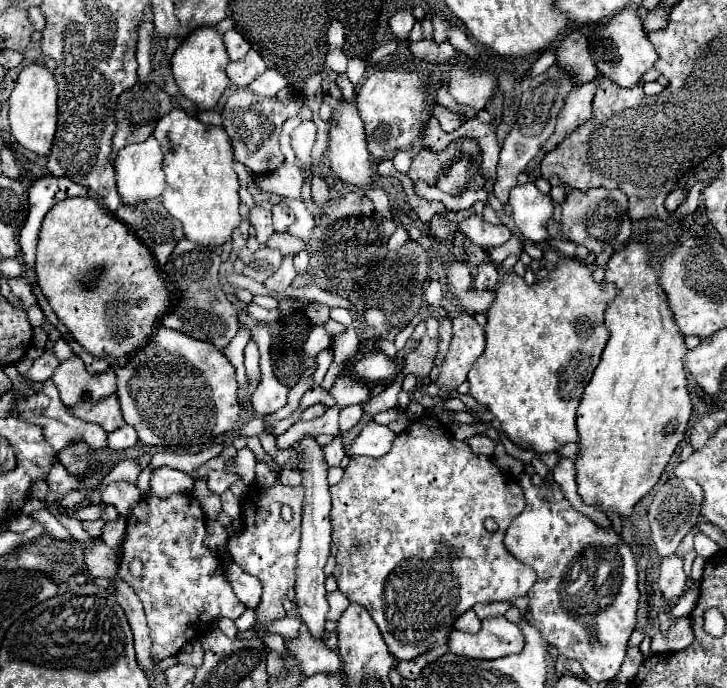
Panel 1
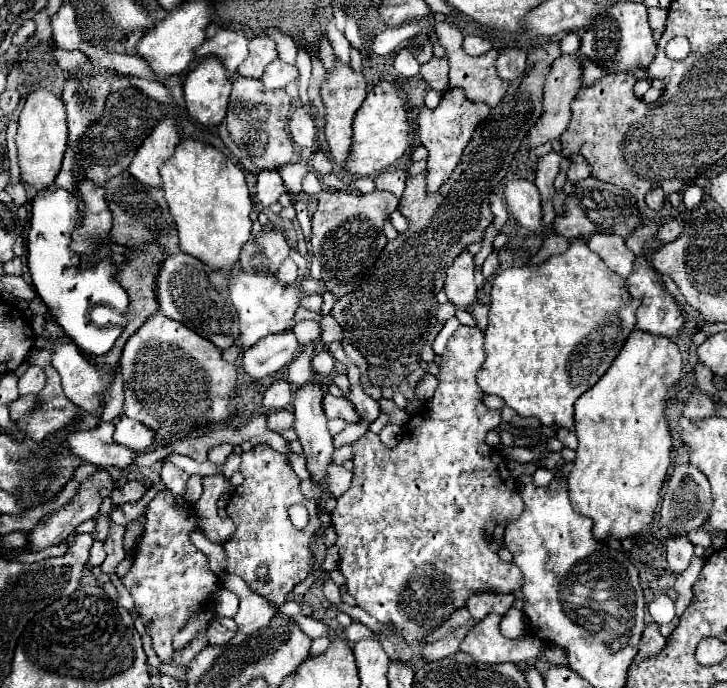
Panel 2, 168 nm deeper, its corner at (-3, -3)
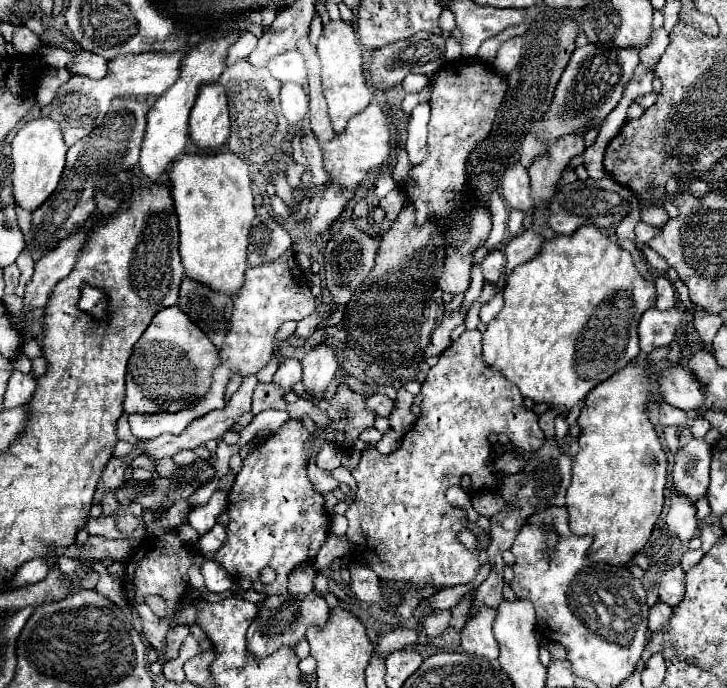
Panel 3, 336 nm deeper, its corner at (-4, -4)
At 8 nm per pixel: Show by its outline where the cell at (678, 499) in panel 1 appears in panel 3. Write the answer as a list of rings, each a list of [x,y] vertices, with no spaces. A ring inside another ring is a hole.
[[[691,439],[675,453],[673,461],[673,491],[697,503],[701,497],[705,497],[709,487],[711,445]]]

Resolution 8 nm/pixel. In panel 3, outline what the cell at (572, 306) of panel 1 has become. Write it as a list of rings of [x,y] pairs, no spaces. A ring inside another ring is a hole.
[[[583,225],[579,227],[573,235],[565,237],[565,235],[557,235],[555,239],[551,241],[545,241],[539,255],[535,259],[531,259],[529,263],[525,265],[519,265],[515,267],[515,271],[509,271],[505,275],[505,287],[503,287],[503,299],[505,299],[505,305],[503,309],[497,313],[497,317],[487,325],[487,331],[483,333],[483,361],[499,371],[507,381],[515,383],[521,391],[523,397],[529,397],[533,399],[535,403],[545,403],[545,405],[551,405],[555,409],[561,409],[561,411],[571,411],[593,387],[597,387],[599,383],[607,381],[613,373],[617,373],[619,369],[623,369],[631,359],[635,359],[639,355],[639,339],[637,339],[637,325],[639,325],[639,317],[643,315],[643,311],[647,311],[649,307],[655,305],[655,299],[657,299],[657,293],[655,293],[655,287],[653,283],[645,281],[635,265],[633,265],[633,259],[631,259],[631,253],[617,247],[615,243],[609,241],[609,237],[601,231],[601,229],[595,229],[593,225]]]

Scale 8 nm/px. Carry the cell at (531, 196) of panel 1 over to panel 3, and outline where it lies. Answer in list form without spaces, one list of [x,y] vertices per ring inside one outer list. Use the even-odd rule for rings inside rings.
[[[519,163],[507,167],[507,171],[503,173],[503,179],[501,179],[501,193],[503,193],[509,207],[519,209],[527,215],[533,207],[527,169],[521,167]]]

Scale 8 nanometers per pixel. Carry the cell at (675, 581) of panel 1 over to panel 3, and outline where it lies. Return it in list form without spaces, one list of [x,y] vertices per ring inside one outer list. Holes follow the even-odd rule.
[[[671,495],[671,509],[665,517],[667,529],[679,541],[687,543],[697,535],[697,519],[695,519],[695,505],[679,495]]]

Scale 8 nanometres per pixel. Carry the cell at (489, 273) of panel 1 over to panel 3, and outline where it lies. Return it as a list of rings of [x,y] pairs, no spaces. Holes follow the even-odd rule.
[[[493,249],[487,253],[487,257],[483,259],[481,263],[481,269],[483,269],[483,277],[491,283],[499,281],[501,277],[501,271],[503,271],[503,265],[505,265],[505,255],[499,251],[499,249]]]

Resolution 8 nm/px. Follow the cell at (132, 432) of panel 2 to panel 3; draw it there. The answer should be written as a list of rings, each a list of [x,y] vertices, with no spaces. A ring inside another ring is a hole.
[[[289,249],[285,255],[281,255],[277,261],[259,265],[259,267],[249,267],[245,271],[245,283],[241,291],[235,293],[233,297],[233,315],[231,315],[231,329],[223,341],[221,347],[221,365],[217,367],[219,371],[213,373],[213,385],[207,393],[205,399],[197,401],[193,407],[181,409],[177,413],[149,413],[149,415],[129,415],[129,427],[131,433],[137,439],[155,439],[159,435],[171,433],[179,435],[193,419],[213,411],[213,409],[223,409],[225,407],[225,385],[229,383],[229,377],[239,371],[243,377],[257,373],[263,369],[273,355],[273,339],[279,331],[279,327],[285,321],[301,321],[307,315],[315,311],[315,299],[311,295],[307,279],[303,279],[303,273],[299,265],[295,263],[295,251]]]

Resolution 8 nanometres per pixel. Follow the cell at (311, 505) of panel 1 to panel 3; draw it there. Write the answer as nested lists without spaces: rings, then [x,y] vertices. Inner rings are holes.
[[[317,345],[313,347],[303,363],[303,385],[305,391],[309,393],[309,401],[319,405],[319,401],[325,399],[325,389],[327,385],[335,379],[335,371],[339,369],[337,357],[331,347],[327,345]]]

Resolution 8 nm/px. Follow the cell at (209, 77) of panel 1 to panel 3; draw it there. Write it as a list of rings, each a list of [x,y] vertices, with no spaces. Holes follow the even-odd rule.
[[[221,83],[199,87],[199,95],[189,115],[189,135],[197,147],[217,149],[229,137],[227,93]]]

